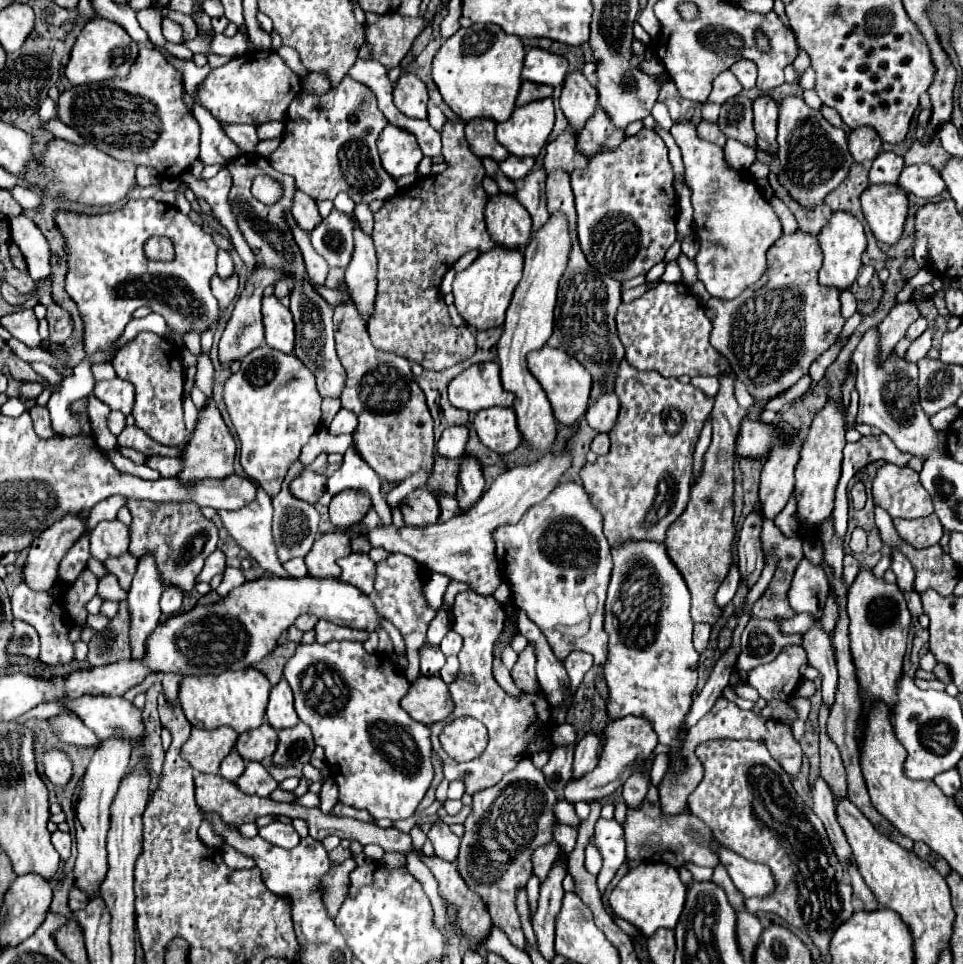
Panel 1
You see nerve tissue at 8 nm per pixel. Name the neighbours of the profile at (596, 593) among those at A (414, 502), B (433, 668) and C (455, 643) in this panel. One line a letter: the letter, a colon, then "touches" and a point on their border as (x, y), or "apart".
A: apart
B: apart
C: apart

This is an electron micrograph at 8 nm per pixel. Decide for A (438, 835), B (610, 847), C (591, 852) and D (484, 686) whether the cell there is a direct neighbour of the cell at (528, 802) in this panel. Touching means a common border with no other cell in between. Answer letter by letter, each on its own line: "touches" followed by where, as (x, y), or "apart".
A: touches (458, 850)
B: apart
C: apart
D: touches (503, 777)

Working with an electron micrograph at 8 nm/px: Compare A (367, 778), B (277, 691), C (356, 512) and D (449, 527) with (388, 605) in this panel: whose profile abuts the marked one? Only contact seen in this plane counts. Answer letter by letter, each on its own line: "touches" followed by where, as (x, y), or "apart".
A: touches (406, 677)
B: apart
C: apart
D: touches (410, 557)

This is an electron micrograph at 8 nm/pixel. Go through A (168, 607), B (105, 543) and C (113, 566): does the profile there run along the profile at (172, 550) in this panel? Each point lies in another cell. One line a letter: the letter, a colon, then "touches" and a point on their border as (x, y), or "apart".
A: touches (177, 588)
B: touches (129, 538)
C: touches (133, 554)

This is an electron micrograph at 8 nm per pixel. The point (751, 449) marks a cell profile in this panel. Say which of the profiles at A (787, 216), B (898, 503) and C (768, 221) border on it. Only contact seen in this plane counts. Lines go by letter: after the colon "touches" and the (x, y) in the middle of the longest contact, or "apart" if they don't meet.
A: touches (791, 233)
B: apart
C: touches (766, 254)

